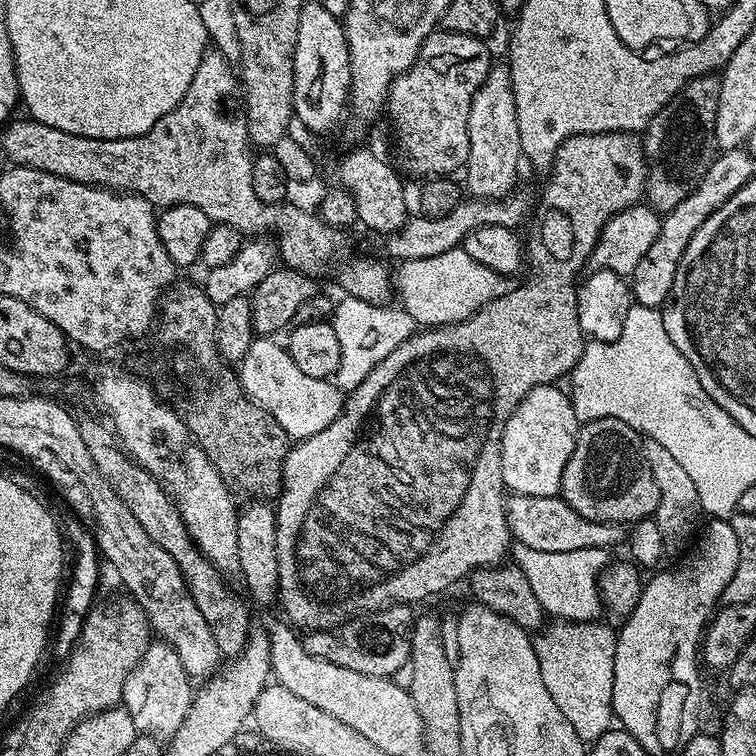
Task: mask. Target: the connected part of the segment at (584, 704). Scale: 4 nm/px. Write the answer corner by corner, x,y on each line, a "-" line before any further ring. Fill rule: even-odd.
519,545
515,552
515,563
526,574
530,588
540,603
545,605
547,613
574,621
547,625
538,634
541,635
535,637
533,644
550,696
574,726
580,740
590,744
608,732
614,722
612,708
616,632
602,624
586,622
602,612
599,579
609,565
609,551
588,548
571,552
540,552

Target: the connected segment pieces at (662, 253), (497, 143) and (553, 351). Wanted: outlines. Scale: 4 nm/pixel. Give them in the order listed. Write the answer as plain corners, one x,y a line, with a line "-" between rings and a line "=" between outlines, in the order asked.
744,148
720,152
706,170
702,182
698,182
696,189
686,198
682,198
682,202
678,202
674,210
663,213
658,238
654,238
654,246
646,250
642,262
634,266
630,277
632,298
635,303
647,308
660,308
668,301
676,271
682,262
682,254
686,246
690,246
690,238
694,238
698,226
702,226
702,222
706,222
706,218
710,218
714,210
718,210
730,198
734,198
734,194
742,190
744,183
753,179
752,164
754,164
753,157
749,156
=
496,62
493,63
480,89
474,94
468,111
468,163
462,169
464,184
468,187
467,195
477,200
499,200
501,196
507,196
517,187
516,171
520,168
520,152
522,153
522,141
518,138
518,118
512,93
512,74
507,63
=
630,132
571,136
566,142
562,142
562,146
558,146
556,157
550,165
551,172
552,177
549,178
540,200
538,196
528,240
526,236
526,264
527,267
530,266
536,271
536,276
530,277
528,284
517,283
511,292
482,306
468,320
440,327
425,327
417,331
416,335
402,342
398,350
390,350
390,354
386,354
386,358
382,358
382,362
378,362
378,366
374,366
374,370
366,374
364,381
353,392
347,393
344,409
340,411
340,416
333,424
326,426
326,430
318,430
318,434
308,436
305,440
293,443
289,447
284,459
282,491
275,505
278,578
280,579
278,604
279,607
284,607
285,614
283,615
297,629
332,630
349,623
357,614
378,612
391,603
416,606
419,600
446,591
455,580
463,581
478,568
490,568
505,563
507,556
504,555
507,554
508,547
510,547
510,552
514,539
508,528
506,489
502,478
500,439
504,433
504,427
510,414
514,414
522,398
530,394
530,390
543,384
556,384
563,376
565,379
584,352
586,337
578,326
578,302
574,287
578,280
576,275
580,271
583,273
586,265
591,261
594,246
608,219
630,206
641,203
648,182
644,145

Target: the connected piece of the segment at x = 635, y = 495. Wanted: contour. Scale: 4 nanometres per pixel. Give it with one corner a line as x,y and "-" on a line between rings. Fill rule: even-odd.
618,418
587,421
563,471
560,496
582,518
598,523
631,526
638,520
652,518
659,490
644,456
640,433

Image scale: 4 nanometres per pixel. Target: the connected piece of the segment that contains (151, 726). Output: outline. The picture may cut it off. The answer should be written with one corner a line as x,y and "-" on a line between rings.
161,640
153,641
124,686
121,703
134,719
137,733
168,740
185,721
192,704
194,688
177,652

